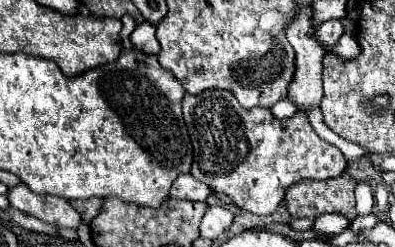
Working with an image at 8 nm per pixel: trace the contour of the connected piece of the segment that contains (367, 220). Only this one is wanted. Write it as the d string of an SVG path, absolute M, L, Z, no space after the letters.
M369 213L369 215L361 215L359 219L355 219L355 223L351 225L351 229L353 229L353 231L363 231L363 229L375 227L377 223L379 223L379 217L373 215L373 213Z

